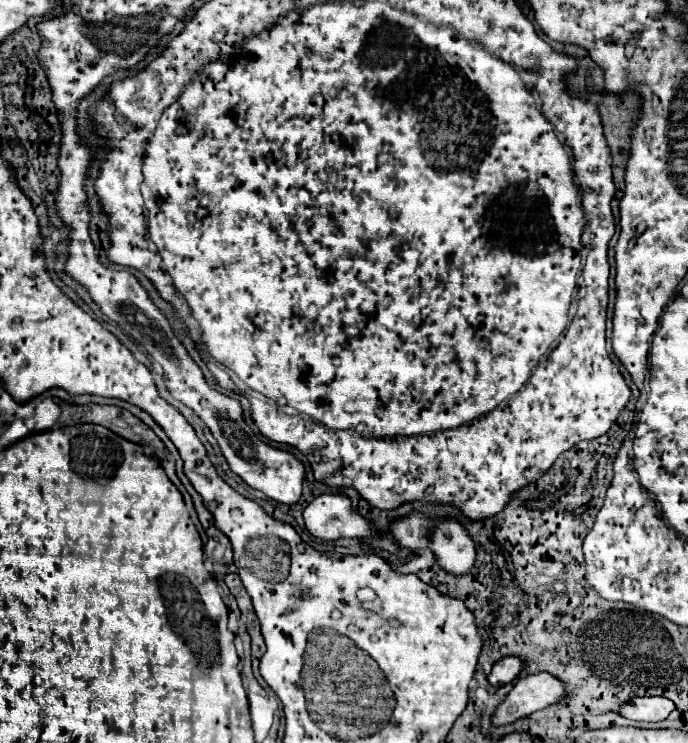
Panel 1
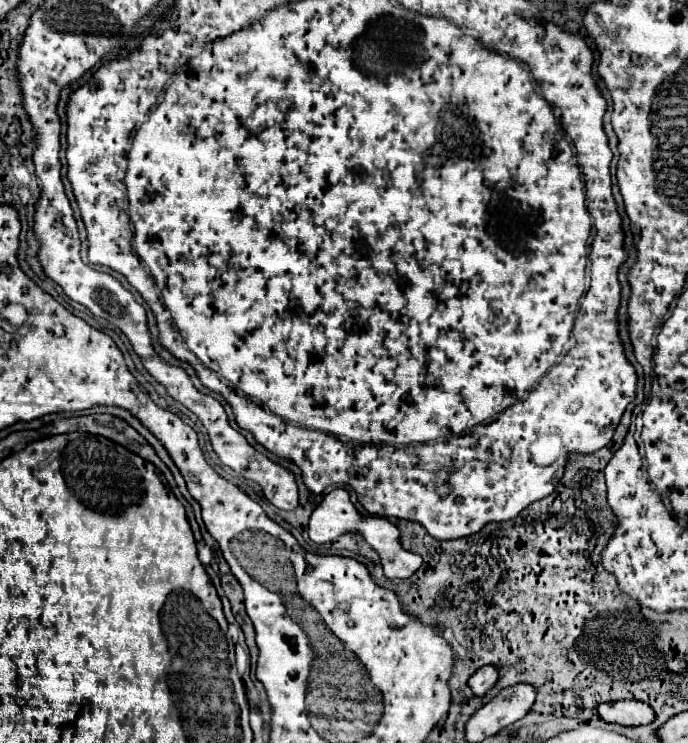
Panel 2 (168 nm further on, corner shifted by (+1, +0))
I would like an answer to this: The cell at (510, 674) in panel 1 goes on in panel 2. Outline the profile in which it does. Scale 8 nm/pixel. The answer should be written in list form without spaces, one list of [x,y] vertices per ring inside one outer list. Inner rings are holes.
[[[485,665],[479,671],[473,673],[473,677],[469,679],[469,687],[475,695],[485,695],[491,687],[495,687],[495,683],[499,681],[499,669],[495,665]]]

